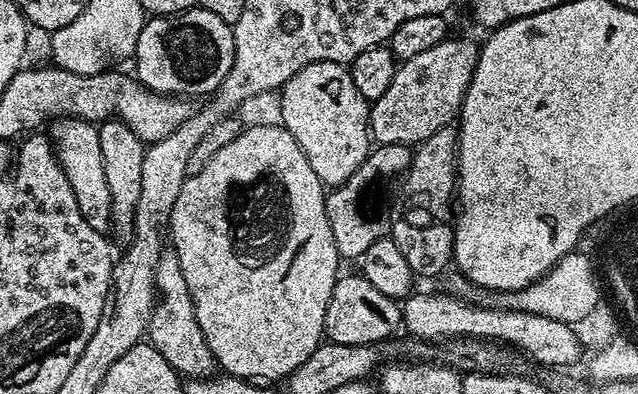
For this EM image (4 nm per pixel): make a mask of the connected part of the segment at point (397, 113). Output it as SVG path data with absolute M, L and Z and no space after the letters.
M448 36L441 44L413 56L413 60L398 63L389 88L385 88L385 93L376 102L370 103L372 139L380 146L401 144L414 147L429 140L433 132L452 125L473 80L479 47L478 41Z

